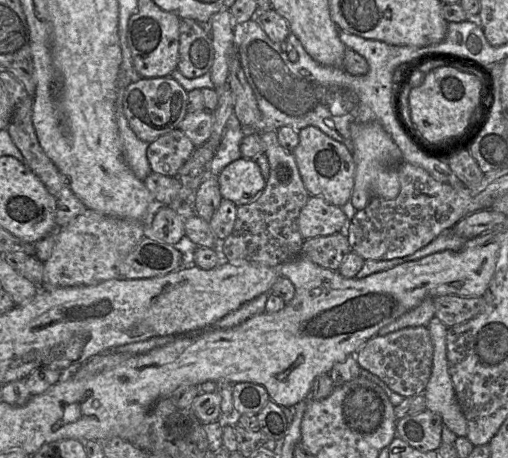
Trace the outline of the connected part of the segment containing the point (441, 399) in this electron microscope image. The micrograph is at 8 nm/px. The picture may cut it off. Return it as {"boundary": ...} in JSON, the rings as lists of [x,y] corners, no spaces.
{"boundary":[[[433,317],[427,329],[434,347],[433,367],[429,382],[423,392],[426,410],[438,413],[443,426],[457,437],[466,437],[467,421],[459,405],[449,373],[447,360],[447,327]]]}

